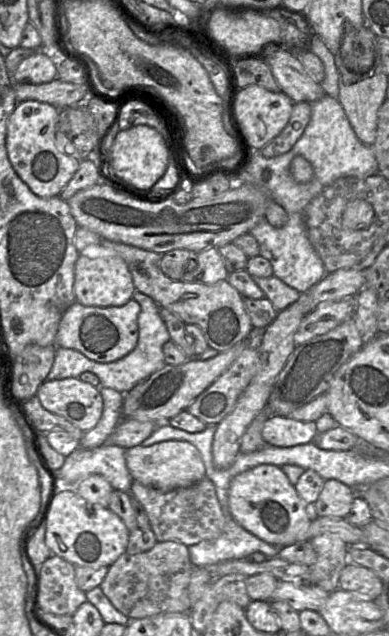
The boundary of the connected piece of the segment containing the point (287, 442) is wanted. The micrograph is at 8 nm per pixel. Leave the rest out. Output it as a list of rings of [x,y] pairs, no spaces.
[[[270,416],[264,423],[261,434],[265,445],[291,447],[313,442],[318,431],[315,422]]]

